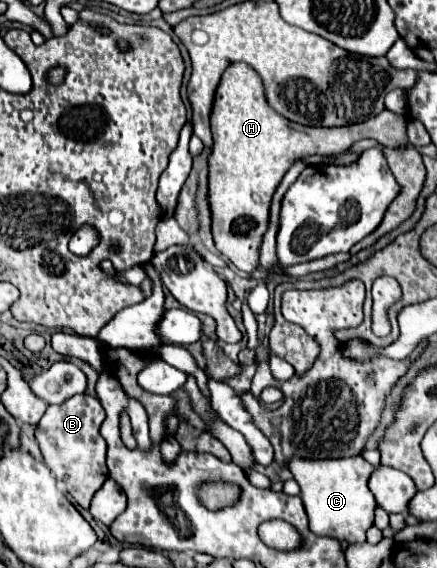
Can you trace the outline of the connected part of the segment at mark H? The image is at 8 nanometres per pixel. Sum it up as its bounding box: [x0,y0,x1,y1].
[210,63,406,273]

